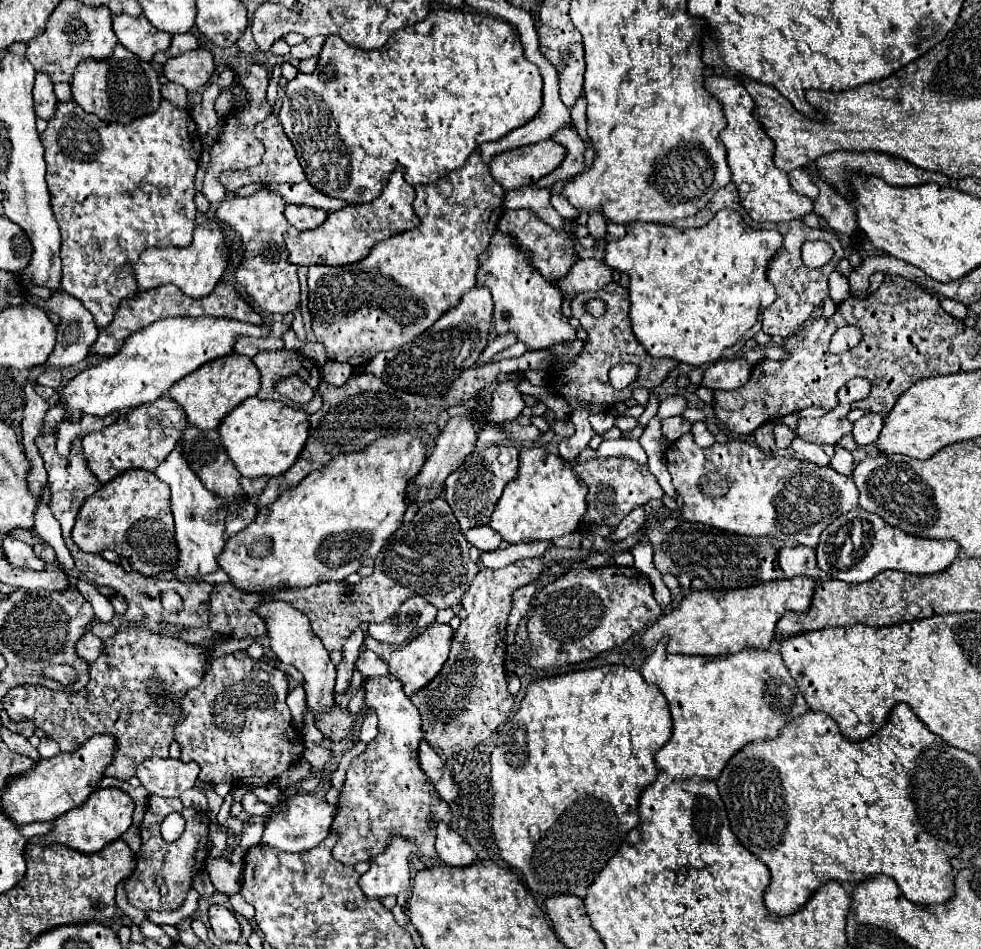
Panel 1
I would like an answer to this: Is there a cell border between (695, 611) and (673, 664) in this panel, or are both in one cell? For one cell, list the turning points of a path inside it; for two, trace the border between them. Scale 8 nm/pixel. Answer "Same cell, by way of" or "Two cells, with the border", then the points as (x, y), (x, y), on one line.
Two cells, with the border (646, 657), (652, 655), (656, 645), (663, 640), (665, 641), (666, 651), (674, 655), (701, 655), (709, 657), (737, 653), (749, 648), (766, 649)

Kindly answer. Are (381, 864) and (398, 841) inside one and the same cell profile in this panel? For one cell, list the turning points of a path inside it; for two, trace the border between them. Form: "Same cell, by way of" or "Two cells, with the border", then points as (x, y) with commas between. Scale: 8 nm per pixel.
Same cell, by way of (390, 852)

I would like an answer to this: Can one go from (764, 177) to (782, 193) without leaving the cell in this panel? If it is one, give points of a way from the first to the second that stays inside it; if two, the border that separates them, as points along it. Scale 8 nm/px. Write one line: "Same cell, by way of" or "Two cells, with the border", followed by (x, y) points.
Same cell, by way of (771, 190)

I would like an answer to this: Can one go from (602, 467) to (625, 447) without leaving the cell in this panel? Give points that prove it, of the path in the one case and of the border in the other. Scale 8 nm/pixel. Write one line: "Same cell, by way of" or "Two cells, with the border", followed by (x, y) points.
Two cells, with the border (577, 462), (581, 463), (582, 461), (598, 457), (629, 457), (642, 465), (648, 464)

